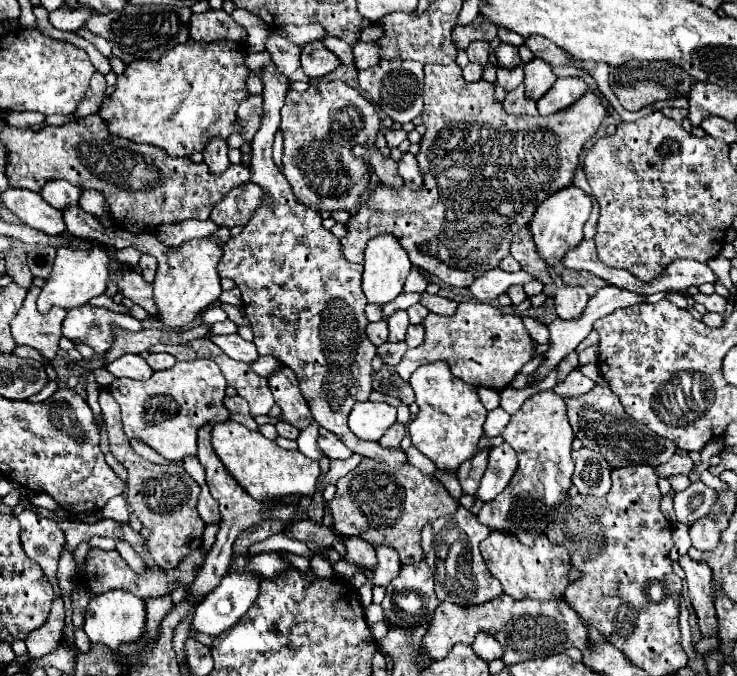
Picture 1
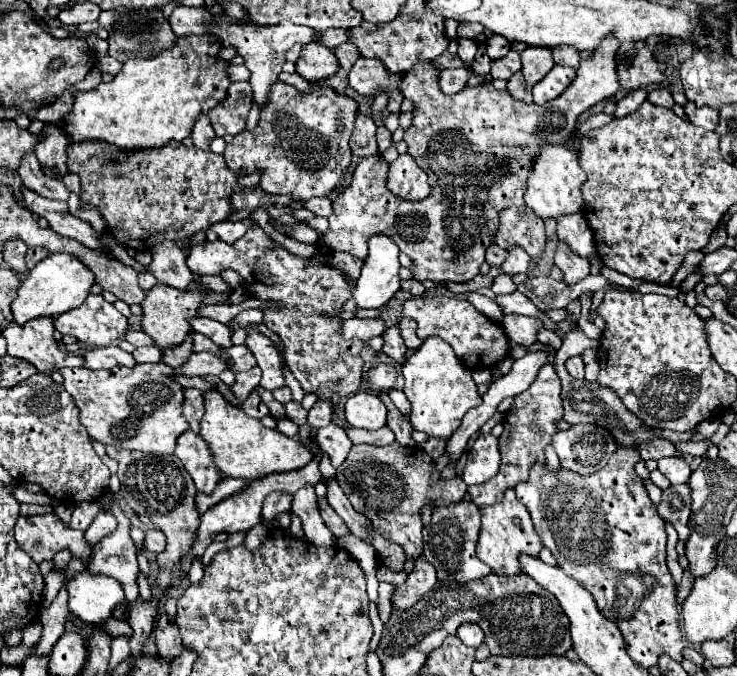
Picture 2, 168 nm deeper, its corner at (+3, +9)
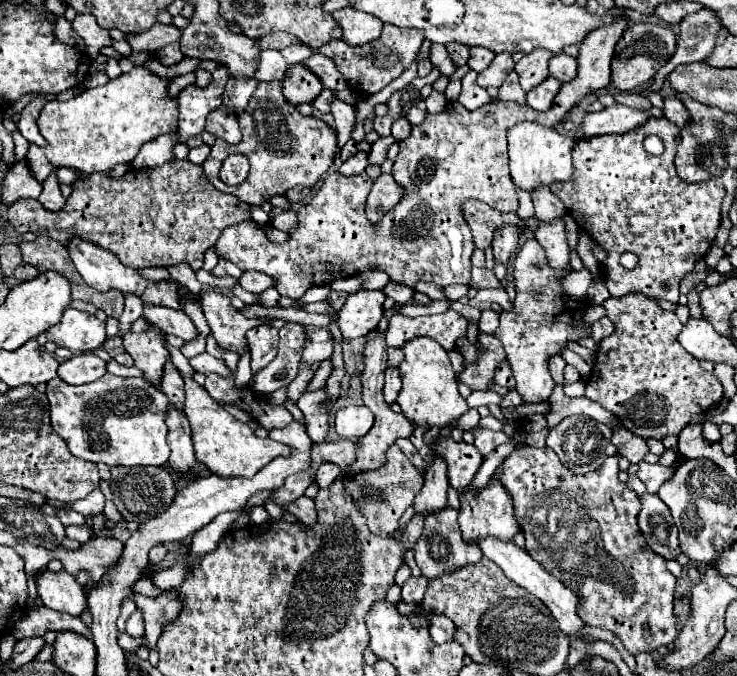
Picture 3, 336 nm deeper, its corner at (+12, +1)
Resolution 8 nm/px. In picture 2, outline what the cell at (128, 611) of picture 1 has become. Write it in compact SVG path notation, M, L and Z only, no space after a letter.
M89 571L77 573L67 589L71 613L87 625L105 623L113 611L125 603L121 583L107 575L93 575Z

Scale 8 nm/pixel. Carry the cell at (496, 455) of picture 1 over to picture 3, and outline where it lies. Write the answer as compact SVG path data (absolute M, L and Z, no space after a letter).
M438 435L430 447L436 457L446 461L448 483L458 491L466 489L472 483L478 467L484 461L484 457L474 445L468 445L464 441L456 443L452 437Z

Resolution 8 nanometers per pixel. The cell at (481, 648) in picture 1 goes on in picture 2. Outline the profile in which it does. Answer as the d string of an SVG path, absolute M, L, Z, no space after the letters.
M463 623L463 625L457 629L457 637L459 637L465 645L475 647L475 649L477 649L477 647L483 643L483 639L485 639L481 627L477 627L477 625L473 625L473 623Z

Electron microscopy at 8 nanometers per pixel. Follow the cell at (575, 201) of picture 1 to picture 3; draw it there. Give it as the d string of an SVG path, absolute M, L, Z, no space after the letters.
M516 123L508 129L510 147L510 173L516 187L532 193L536 185L550 185L554 181L568 181L572 177L572 147L574 139L560 135L554 127L544 127L540 123Z

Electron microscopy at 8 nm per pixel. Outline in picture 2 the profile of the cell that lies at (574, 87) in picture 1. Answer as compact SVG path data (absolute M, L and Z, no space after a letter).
M555 65L555 67L551 69L551 73L545 75L545 77L533 87L533 103L543 105L543 103L559 97L559 95L571 85L571 81L575 79L575 75L577 75L577 69Z

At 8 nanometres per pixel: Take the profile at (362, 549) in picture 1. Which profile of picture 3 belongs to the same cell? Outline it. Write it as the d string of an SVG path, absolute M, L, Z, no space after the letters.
M300 497L288 505L284 505L284 509L288 513L292 513L294 517L298 517L300 521L304 521L306 525L314 525L316 523L316 509L314 509L314 501L308 497Z

